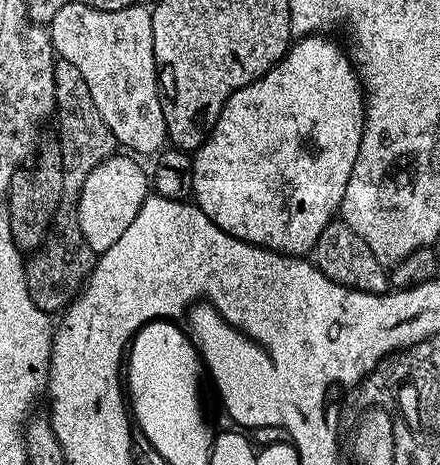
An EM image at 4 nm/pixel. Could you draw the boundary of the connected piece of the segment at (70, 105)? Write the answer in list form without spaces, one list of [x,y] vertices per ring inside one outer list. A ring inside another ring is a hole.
[[[57,58],[53,64],[55,76],[55,123],[63,160],[63,196],[59,200],[59,208],[45,234],[45,239],[31,257],[25,262],[25,279],[27,292],[31,300],[39,308],[43,308],[50,316],[64,311],[69,303],[85,289],[89,273],[93,270],[95,255],[91,244],[83,240],[83,228],[79,228],[79,212],[77,201],[83,188],[83,180],[103,160],[114,157],[118,149],[115,136],[107,124],[103,124],[103,116],[99,116],[99,108],[95,108],[95,100],[91,100],[91,91],[87,88],[87,80],[79,73],[75,64],[67,64],[67,60]]]

